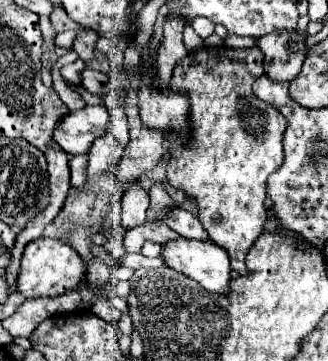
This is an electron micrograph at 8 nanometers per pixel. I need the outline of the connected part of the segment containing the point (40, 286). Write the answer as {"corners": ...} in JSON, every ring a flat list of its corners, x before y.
{"corners":[[38,238,24,248,20,274,16,280,16,288,24,298,38,298,38,296,58,296,68,292,70,288,78,288,86,278,86,264,80,254,66,242,58,238]]}

